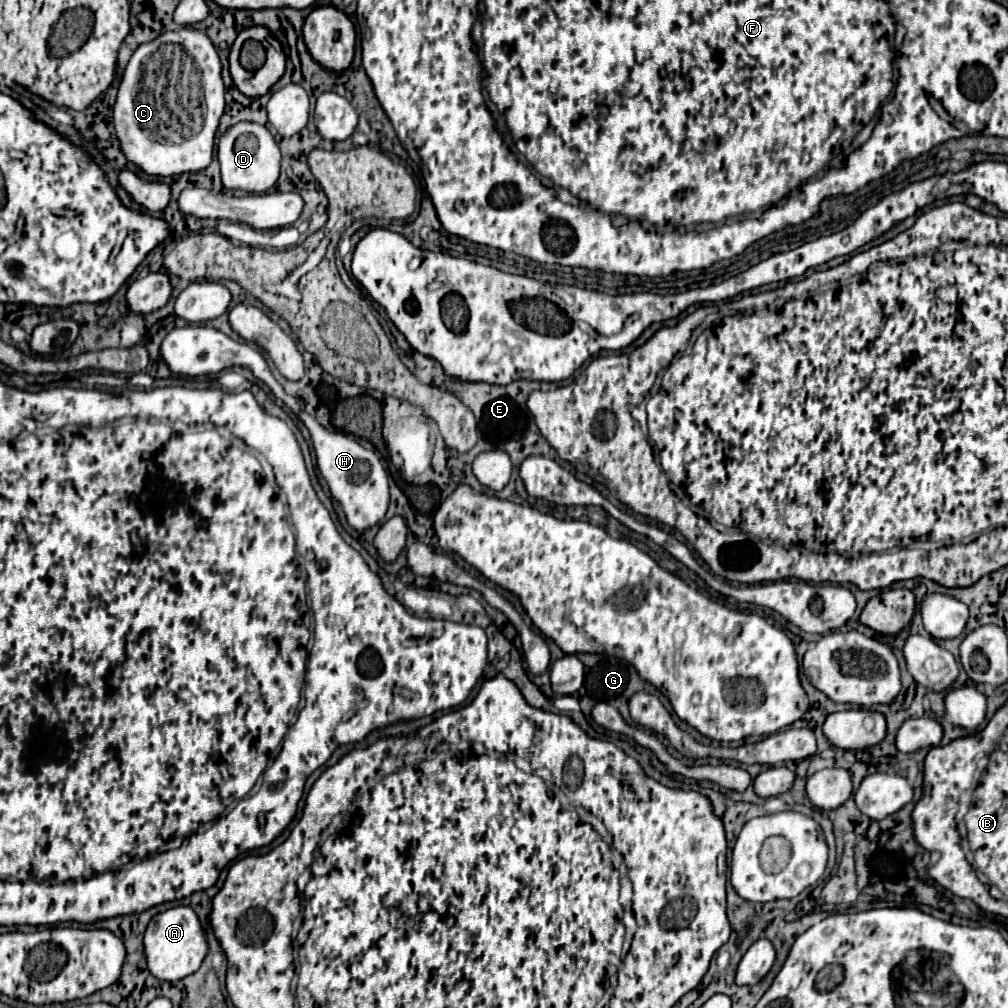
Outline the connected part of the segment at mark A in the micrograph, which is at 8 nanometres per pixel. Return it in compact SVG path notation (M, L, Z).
M175 906L151 918L145 930L145 956L149 972L159 980L181 980L199 970L207 954L207 940L197 920L197 914L189 906Z

